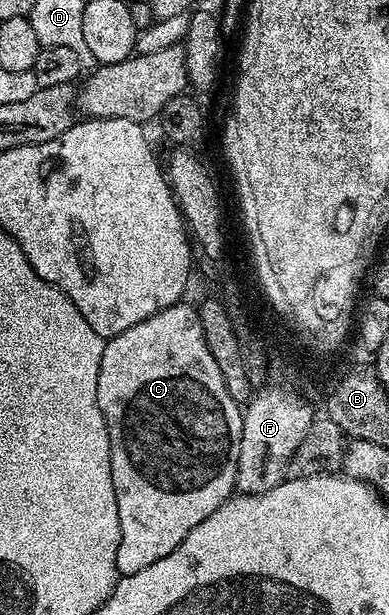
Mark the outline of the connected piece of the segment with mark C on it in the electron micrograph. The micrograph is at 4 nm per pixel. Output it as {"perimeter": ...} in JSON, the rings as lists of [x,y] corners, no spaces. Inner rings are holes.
{"perimeter":[[[182,300],[182,301],[179,301],[179,302],[176,302],[176,303],[175,303],[175,304],[174,304],[174,306],[168,306],[168,307],[167,307],[167,308],[163,308],[163,309],[162,309],[162,310],[156,310],[156,311],[155,311],[155,313],[154,313],[154,314],[152,314],[152,315],[151,315],[151,316],[147,316],[147,320],[143,320],[143,321],[142,321],[142,322],[140,322],[140,323],[139,323],[139,324],[135,324],[135,328],[127,328],[127,332],[119,332],[119,333],[118,333],[118,334],[117,334],[117,335],[115,335],[115,336],[114,336],[114,337],[113,337],[113,338],[111,338],[111,339],[108,339],[108,341],[106,341],[106,343],[105,343],[105,347],[104,347],[104,348],[103,348],[103,360],[102,360],[102,361],[101,361],[101,363],[100,363],[100,364],[99,364],[99,376],[98,376],[98,377],[97,377],[97,399],[98,399],[98,400],[99,400],[99,408],[100,408],[100,409],[101,409],[101,411],[102,411],[102,412],[103,412],[103,416],[104,416],[104,417],[105,417],[105,423],[106,423],[106,424],[107,424],[107,432],[108,432],[108,433],[109,433],[109,451],[110,451],[110,452],[111,452],[111,484],[112,484],[112,485],[113,485],[113,487],[114,487],[114,488],[115,488],[115,504],[116,504],[116,505],[117,505],[117,507],[118,507],[118,508],[119,508],[119,532],[120,532],[120,533],[121,533],[121,543],[120,543],[120,544],[119,544],[119,552],[118,552],[118,553],[117,553],[117,573],[118,573],[118,575],[121,575],[121,576],[124,576],[124,575],[126,575],[126,574],[134,574],[134,573],[135,573],[135,572],[140,572],[140,570],[142,570],[142,569],[143,569],[143,568],[148,568],[148,567],[149,567],[149,565],[151,565],[151,564],[155,564],[155,560],[163,560],[163,556],[167,556],[167,552],[175,552],[175,548],[179,548],[179,544],[183,544],[183,540],[184,540],[184,539],[185,539],[185,537],[186,537],[186,536],[187,536],[187,532],[191,532],[191,528],[195,528],[195,524],[203,524],[203,520],[207,520],[207,516],[211,516],[211,512],[215,512],[215,508],[219,508],[219,507],[220,507],[220,506],[222,506],[222,504],[224,504],[224,502],[226,502],[226,500],[228,500],[228,498],[229,498],[229,497],[231,497],[231,495],[232,495],[232,494],[233,494],[233,493],[234,493],[234,490],[235,490],[235,487],[236,487],[236,474],[237,474],[237,465],[238,465],[238,464],[239,464],[239,450],[240,450],[240,436],[242,436],[242,435],[243,435],[243,420],[242,420],[242,419],[241,419],[241,415],[242,415],[242,413],[243,413],[243,410],[242,410],[242,407],[241,407],[241,406],[240,406],[240,405],[239,405],[239,403],[237,403],[237,401],[236,401],[236,400],[235,400],[235,399],[234,399],[234,398],[233,398],[233,397],[232,397],[232,396],[231,396],[231,392],[227,392],[227,384],[226,384],[226,383],[225,383],[225,381],[224,381],[224,380],[223,380],[223,372],[219,372],[219,364],[215,364],[215,356],[211,356],[211,348],[207,348],[207,340],[206,340],[206,339],[205,339],[205,336],[204,336],[204,334],[203,334],[203,324],[199,324],[199,316],[198,316],[198,315],[197,315],[197,306],[196,306],[196,305],[193,305],[193,304],[191,304],[191,306],[188,306],[188,304],[187,304],[187,303],[188,303],[188,301],[185,301],[185,300]]]}

